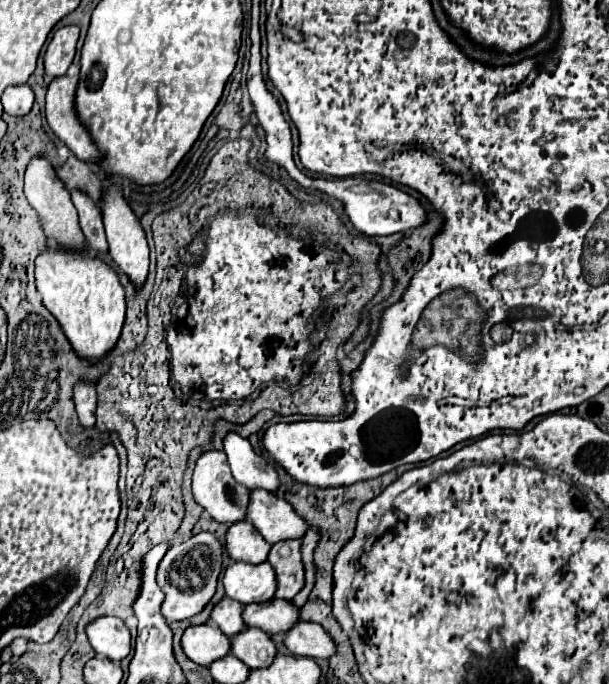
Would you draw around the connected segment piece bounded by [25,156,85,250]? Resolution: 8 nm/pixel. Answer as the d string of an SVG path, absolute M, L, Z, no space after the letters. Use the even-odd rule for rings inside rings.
M35 156L31 158L31 162L27 164L27 172L25 172L25 196L31 202L31 206L35 206L35 210L41 216L41 224L43 224L43 232L47 236L47 240L51 244L63 246L63 248L77 248L81 250L85 244L83 232L77 224L77 210L71 202L71 194L67 192L63 180L55 174L53 164L43 158L43 156Z

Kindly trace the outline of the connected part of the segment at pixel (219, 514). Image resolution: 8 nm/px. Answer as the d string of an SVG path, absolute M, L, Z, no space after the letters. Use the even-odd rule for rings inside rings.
M211 450L211 452L205 452L197 460L197 466L195 466L195 472L193 472L193 496L195 496L195 502L199 506L203 506L205 512L213 520L217 520L221 524L227 524L227 526L245 520L247 506L249 506L249 494L251 492L243 484L235 482L235 478L231 476L225 452Z

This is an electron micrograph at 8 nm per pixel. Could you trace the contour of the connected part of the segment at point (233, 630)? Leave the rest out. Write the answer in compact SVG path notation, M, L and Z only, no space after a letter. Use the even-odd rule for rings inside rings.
M223 598L211 612L211 622L215 622L215 626L229 638L233 638L235 634L239 634L241 630L245 630L245 622L243 622L243 604L231 598Z

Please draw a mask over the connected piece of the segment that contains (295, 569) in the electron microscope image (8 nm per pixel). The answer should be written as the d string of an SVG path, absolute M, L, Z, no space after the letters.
M287 540L287 542L273 544L267 560L275 568L277 578L279 578L279 590L275 596L283 600L293 600L295 594L305 586L301 542Z

